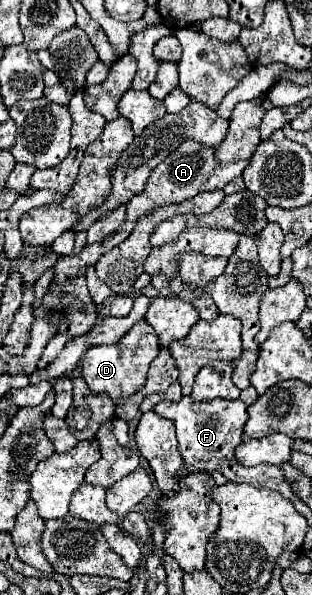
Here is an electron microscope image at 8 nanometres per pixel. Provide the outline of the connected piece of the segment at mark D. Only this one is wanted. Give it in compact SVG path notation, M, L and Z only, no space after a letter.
M139 321L117 345L97 345L81 361L81 375L95 395L107 395L115 405L135 395L147 381L149 363L159 353L159 339L147 321Z

